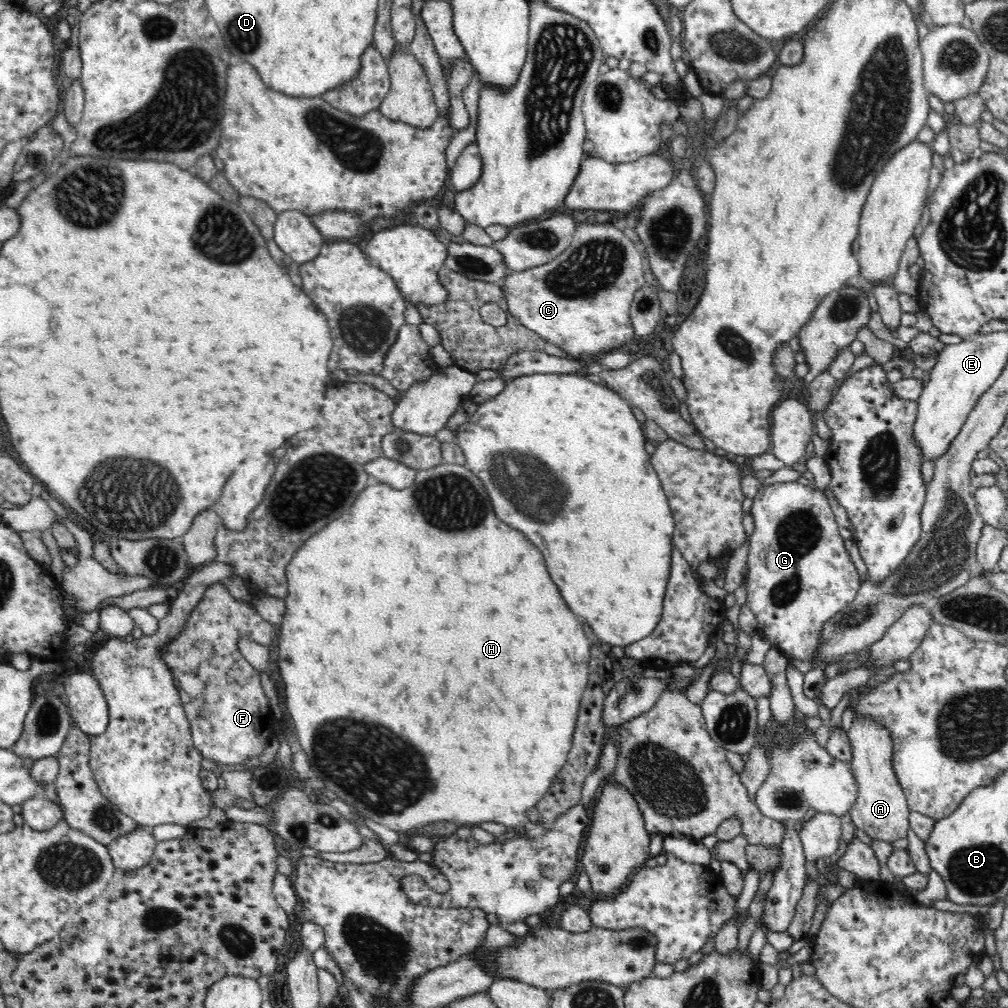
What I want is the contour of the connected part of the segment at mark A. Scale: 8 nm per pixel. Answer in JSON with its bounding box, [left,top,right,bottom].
[847,713,911,843]

